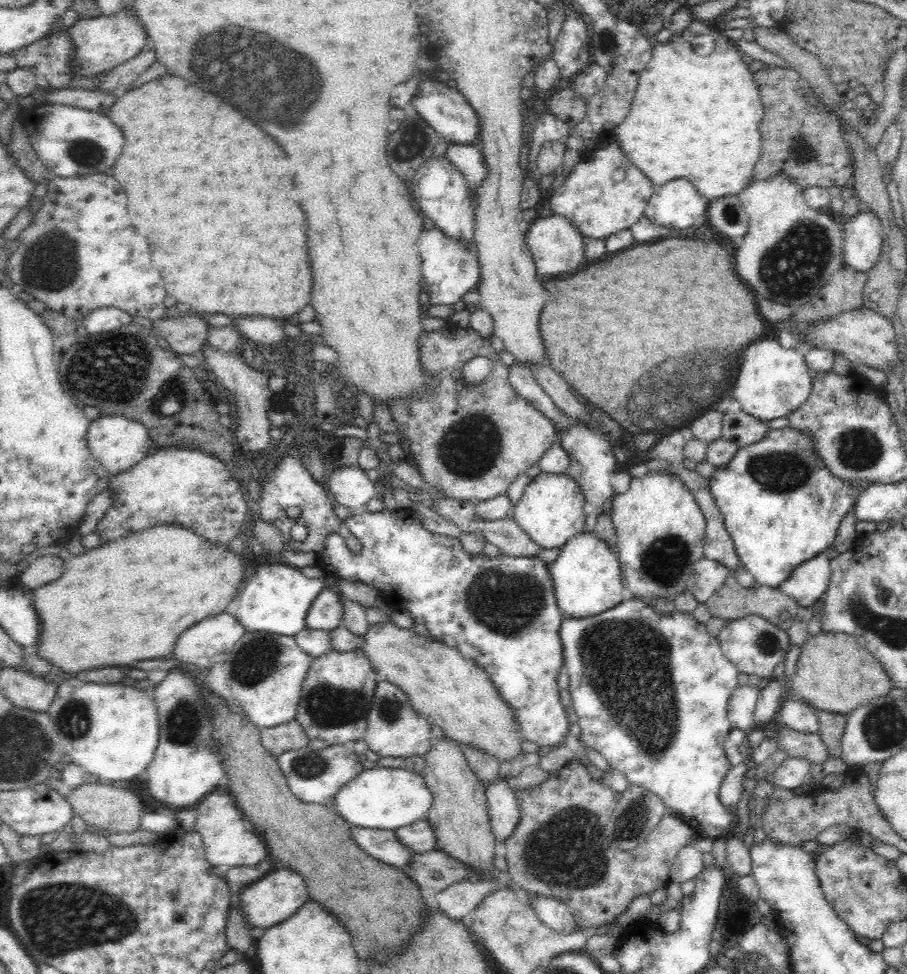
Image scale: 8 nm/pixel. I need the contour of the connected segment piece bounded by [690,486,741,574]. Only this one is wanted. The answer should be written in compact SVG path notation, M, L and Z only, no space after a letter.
M692 486L692 488L690 493L694 495L694 500L702 510L705 520L703 556L723 564L728 568L729 574L734 574L740 568L741 562L724 526L723 516L716 507L711 490L708 487L696 489Z

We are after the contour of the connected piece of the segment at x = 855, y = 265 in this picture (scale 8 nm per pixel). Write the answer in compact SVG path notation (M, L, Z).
M862 207L853 217L842 220L842 226L844 264L854 271L868 274L879 261L884 246L880 219Z

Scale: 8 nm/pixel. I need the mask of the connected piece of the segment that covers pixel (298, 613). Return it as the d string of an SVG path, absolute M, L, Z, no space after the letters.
M282 563L259 566L238 591L236 621L246 629L266 630L274 634L293 636L305 627L306 614L319 592L328 587L331 579L308 578L297 567Z

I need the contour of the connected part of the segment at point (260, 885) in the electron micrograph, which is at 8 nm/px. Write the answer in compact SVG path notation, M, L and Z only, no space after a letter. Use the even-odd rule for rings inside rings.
M289 867L274 870L274 872L266 872L264 876L254 881L254 884L244 888L242 894L239 894L238 908L243 912L250 926L266 930L284 922L309 899L307 887L308 884L304 877L298 874L297 870Z

